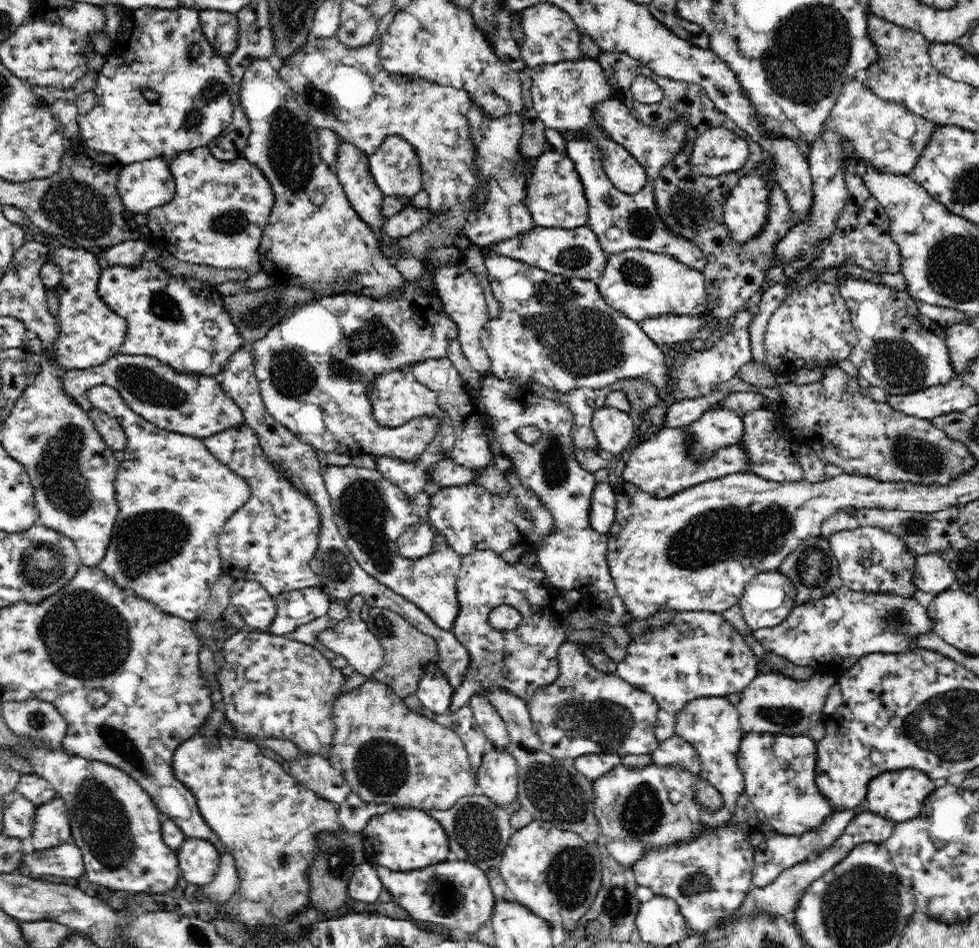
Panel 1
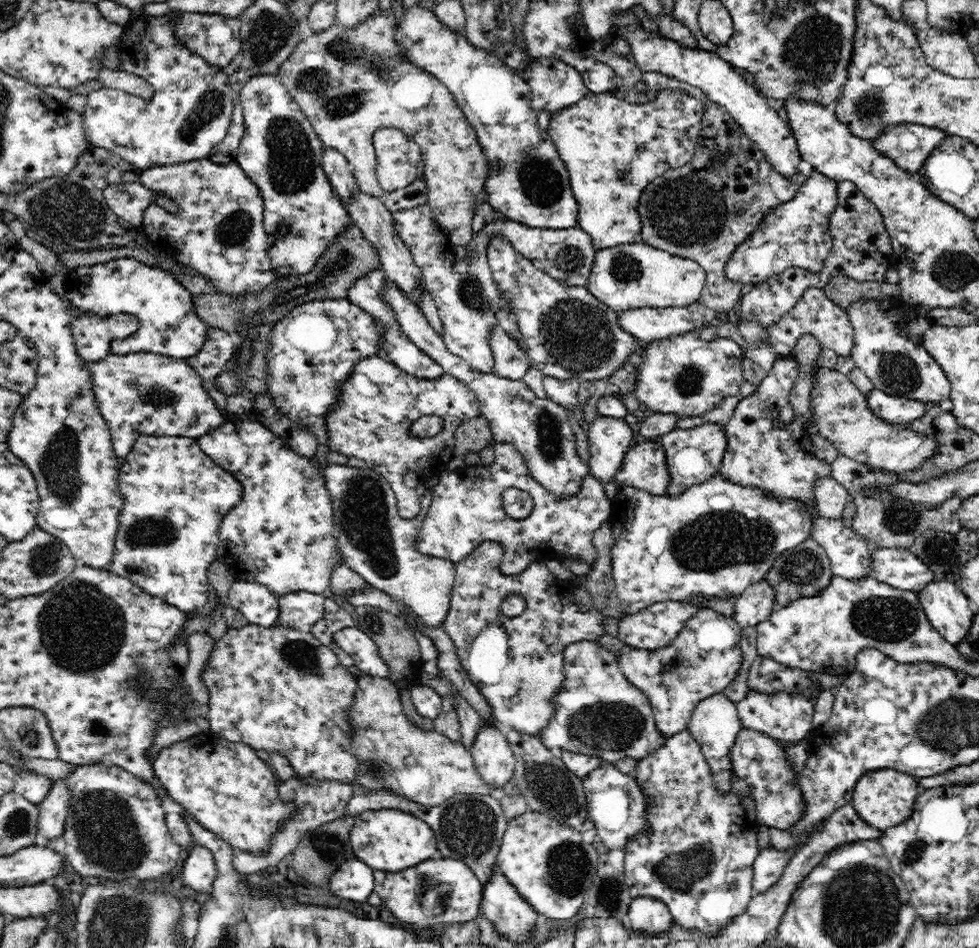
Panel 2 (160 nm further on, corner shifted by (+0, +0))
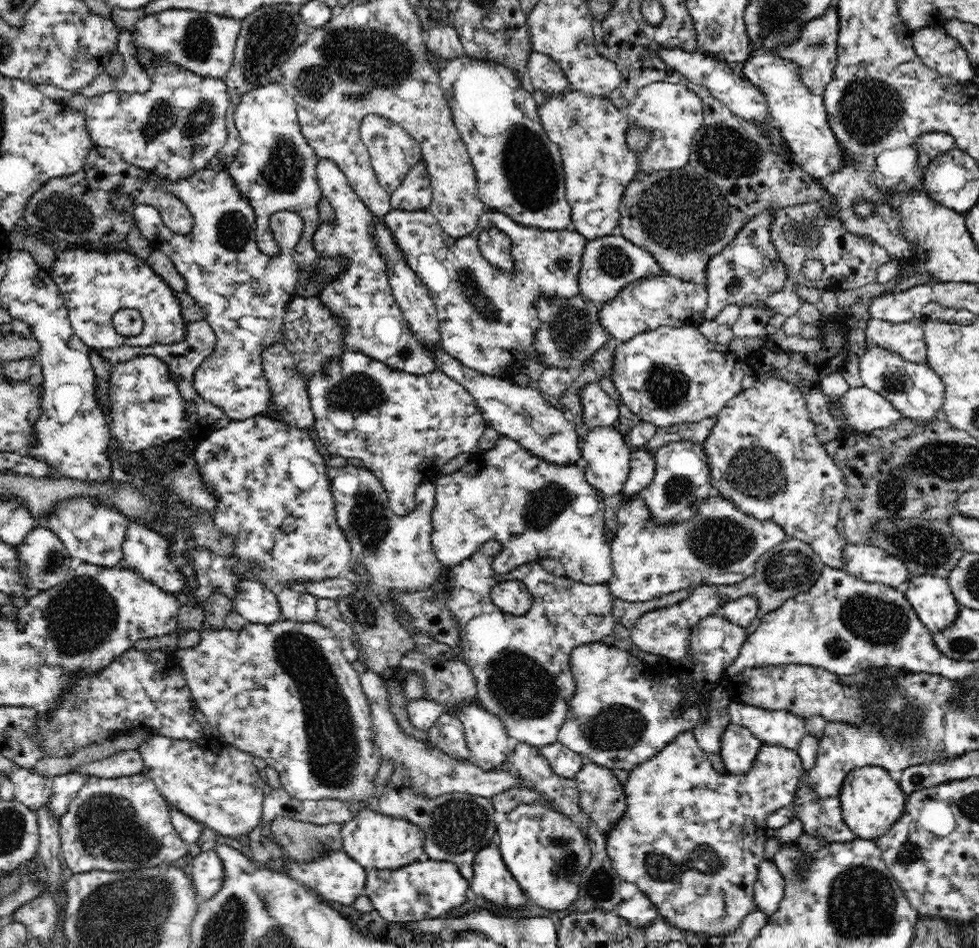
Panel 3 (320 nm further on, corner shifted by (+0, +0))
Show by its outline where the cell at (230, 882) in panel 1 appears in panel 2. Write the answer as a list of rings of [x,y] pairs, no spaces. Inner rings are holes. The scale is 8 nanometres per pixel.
[[[294,776],[289,780],[282,781],[278,786],[278,794],[285,802],[294,802],[297,805],[297,812],[290,817],[285,825],[281,826],[281,832],[278,832],[272,841],[270,841],[270,852],[268,854],[243,853],[242,850],[234,849],[232,865],[238,873],[248,876],[259,870],[264,870],[267,866],[278,864],[286,855],[296,850],[299,842],[304,838],[308,831],[313,831],[320,825],[332,822],[346,815],[346,804],[354,794],[353,785],[346,785],[338,781],[318,781],[316,779],[306,779]]]

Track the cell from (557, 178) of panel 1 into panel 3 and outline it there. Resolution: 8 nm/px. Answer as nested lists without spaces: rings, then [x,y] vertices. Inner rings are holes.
[[[427,54],[438,70],[441,89],[449,102],[453,121],[469,151],[477,176],[478,197],[488,210],[507,214],[514,222],[542,230],[573,229],[571,206],[565,195],[565,174],[561,154],[546,134],[537,113],[536,101],[517,79],[513,70],[494,61],[470,58],[437,58]]]

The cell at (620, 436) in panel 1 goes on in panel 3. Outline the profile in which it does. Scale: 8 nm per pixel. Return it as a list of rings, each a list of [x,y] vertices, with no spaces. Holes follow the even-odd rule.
[[[596,426],[580,440],[582,467],[585,469],[586,480],[606,496],[623,493],[623,486],[630,472],[629,462],[631,451],[624,437],[613,426]]]

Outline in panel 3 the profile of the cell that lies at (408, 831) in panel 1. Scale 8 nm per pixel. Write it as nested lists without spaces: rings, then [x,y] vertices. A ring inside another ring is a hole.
[[[376,808],[361,809],[357,816],[342,824],[343,851],[367,869],[396,870],[417,862],[424,853],[425,834],[405,818],[384,815]]]

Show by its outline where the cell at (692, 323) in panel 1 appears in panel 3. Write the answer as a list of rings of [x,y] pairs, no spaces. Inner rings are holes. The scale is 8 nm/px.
[[[657,276],[642,278],[641,281],[626,285],[613,301],[599,304],[601,308],[601,325],[612,337],[627,341],[661,326],[697,327],[706,319],[706,308],[709,305],[709,293],[704,285],[687,282],[672,277]]]

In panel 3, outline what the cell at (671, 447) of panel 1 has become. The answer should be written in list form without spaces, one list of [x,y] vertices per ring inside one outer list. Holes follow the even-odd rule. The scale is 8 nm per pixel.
[[[644,448],[632,450],[629,467],[630,472],[623,486],[623,493],[627,497],[644,490],[653,481],[656,468],[654,452]]]

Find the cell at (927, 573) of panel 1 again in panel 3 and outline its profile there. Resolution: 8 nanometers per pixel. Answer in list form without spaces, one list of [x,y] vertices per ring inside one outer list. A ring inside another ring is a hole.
[[[850,543],[844,548],[844,557],[845,571],[866,582],[901,589],[912,577],[907,563],[877,546]]]

